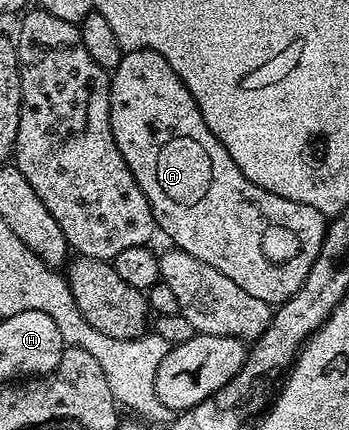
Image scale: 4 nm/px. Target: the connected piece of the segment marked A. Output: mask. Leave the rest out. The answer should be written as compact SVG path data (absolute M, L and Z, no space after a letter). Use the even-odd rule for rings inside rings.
M142 47L130 53L122 52L119 67L112 70L109 82L109 114L111 115L111 135L115 135L115 143L123 155L127 167L131 167L131 175L135 175L135 183L139 183L143 195L147 195L147 203L151 203L156 228L160 232L162 229L173 240L170 242L176 248L187 251L187 255L195 255L195 259L203 259L203 263L215 267L215 271L220 271L222 275L227 275L227 279L239 283L239 287L243 287L243 291L255 295L255 299L263 299L263 303L267 303L271 307L283 304L287 299L291 299L291 295L295 295L295 291L299 291L299 287L303 287L303 279L307 279L307 271L311 271L311 263L315 263L315 259L319 255L327 218L319 211L315 211L315 207L307 207L303 203L283 199L279 195L251 183L247 179L247 175L243 175L243 171L239 171L239 167L235 167L235 159L231 159L231 155L227 155L223 143L219 143L219 139L215 139L215 135L207 127L207 123L203 123L203 115L199 111L191 91L187 91L183 79L179 79L179 75L175 75L175 71L171 71L171 63L167 63L167 59L163 59L163 55L156 53L152 47Z

